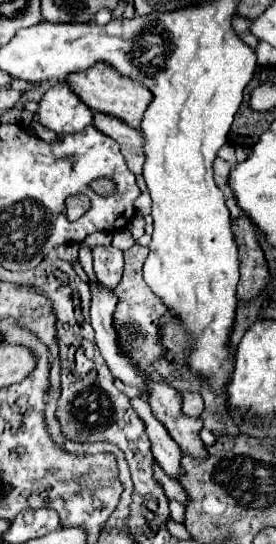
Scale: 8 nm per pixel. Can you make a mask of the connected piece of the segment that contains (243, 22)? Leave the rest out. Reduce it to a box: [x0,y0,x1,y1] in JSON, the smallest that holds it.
[231,17,259,49]

